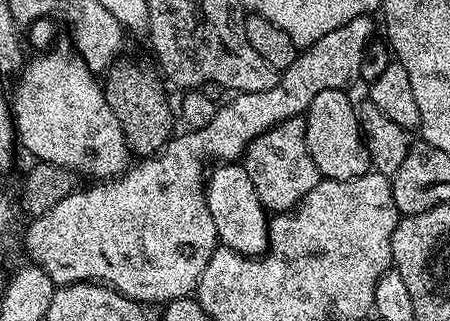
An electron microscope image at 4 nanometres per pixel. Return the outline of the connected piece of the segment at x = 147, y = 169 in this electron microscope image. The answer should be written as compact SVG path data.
M368 16L355 18L342 24L342 28L334 28L334 32L326 32L322 40L297 53L294 64L281 73L280 82L274 88L229 97L204 128L177 133L168 139L159 154L137 161L137 166L135 163L117 177L89 185L92 186L89 190L77 188L70 196L58 200L50 212L35 215L24 230L24 246L32 257L29 258L31 265L41 266L57 287L69 286L72 282L99 282L141 304L167 304L176 298L189 297L200 282L202 272L206 272L210 256L218 249L214 216L210 216L206 204L206 167L211 162L219 164L243 159L244 151L254 139L286 120L301 117L318 92L347 91L348 85L359 79L362 52L373 41L372 20Z

